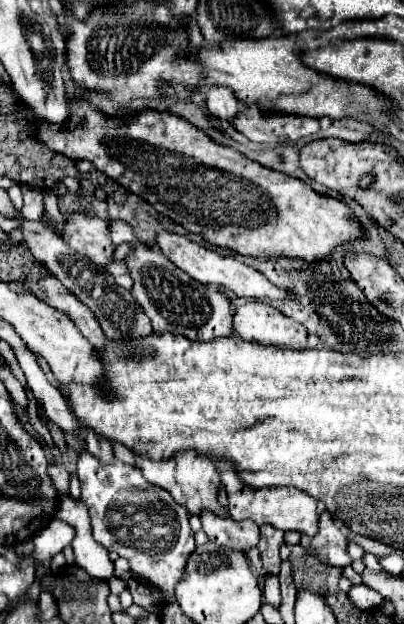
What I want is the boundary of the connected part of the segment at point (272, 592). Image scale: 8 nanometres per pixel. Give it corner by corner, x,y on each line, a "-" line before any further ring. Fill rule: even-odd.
266,575
264,579
264,599
272,603
274,607
280,605
280,587
278,587
278,577

